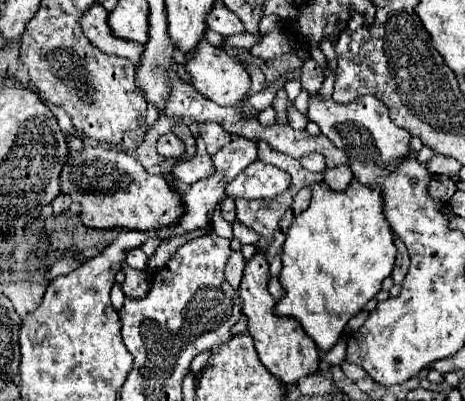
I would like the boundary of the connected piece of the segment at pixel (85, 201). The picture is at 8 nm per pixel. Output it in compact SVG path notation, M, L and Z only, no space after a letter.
M84 145L80 151L70 149L68 163L62 167L60 173L60 187L62 187L62 195L68 195L74 203L80 205L80 221L86 227L98 227L98 229L126 227L136 231L154 231L176 223L178 217L184 213L184 203L180 193L172 191L168 181L162 175L150 175L134 157L104 147Z

